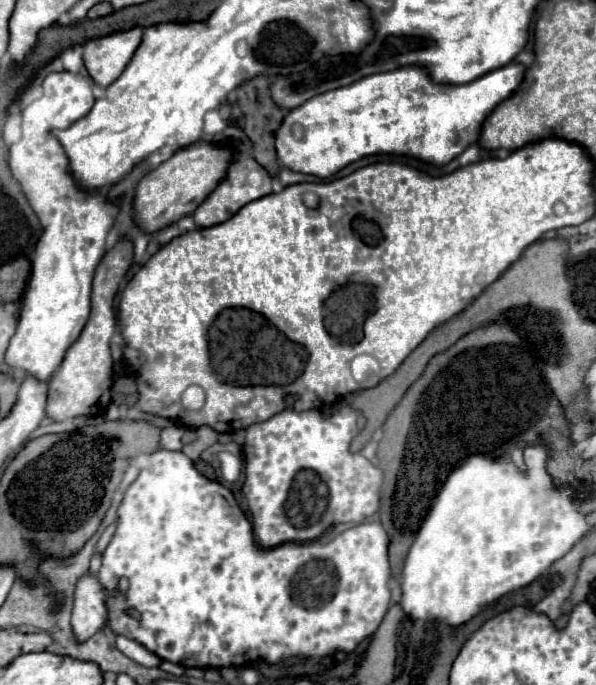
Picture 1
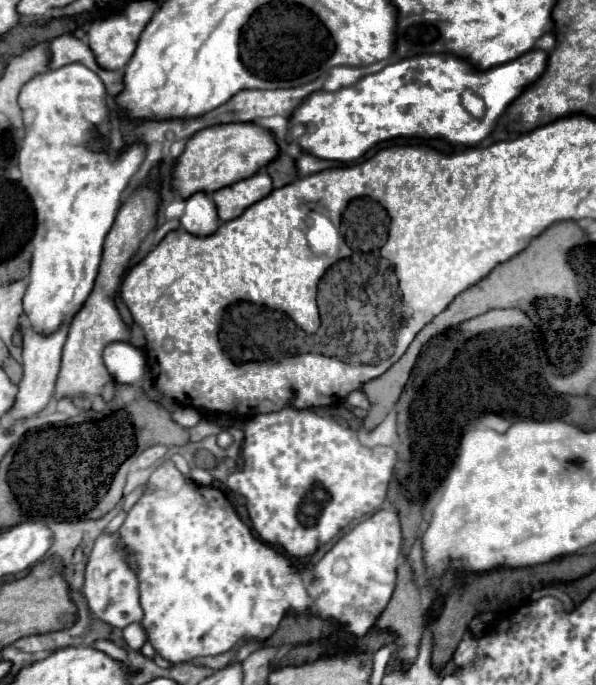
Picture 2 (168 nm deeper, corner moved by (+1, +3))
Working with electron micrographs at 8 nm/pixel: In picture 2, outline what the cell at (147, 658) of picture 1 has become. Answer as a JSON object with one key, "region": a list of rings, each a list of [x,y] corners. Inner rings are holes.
{"region":[[[130,624],[130,626],[126,626],[126,628],[122,630],[122,634],[124,634],[124,640],[126,640],[128,648],[134,650],[134,652],[140,652],[140,648],[142,648],[144,642],[146,642],[146,634],[144,634],[144,630],[140,628],[140,624]]]}

